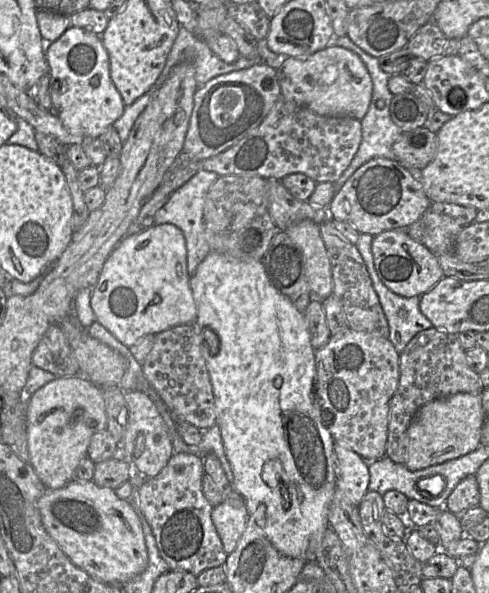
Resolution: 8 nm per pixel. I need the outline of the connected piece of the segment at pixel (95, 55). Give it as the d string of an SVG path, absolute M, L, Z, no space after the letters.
M70 25L57 40L45 45L45 56L50 75L52 111L71 134L99 138L114 125L125 109L121 94L110 78L109 58L100 35Z

